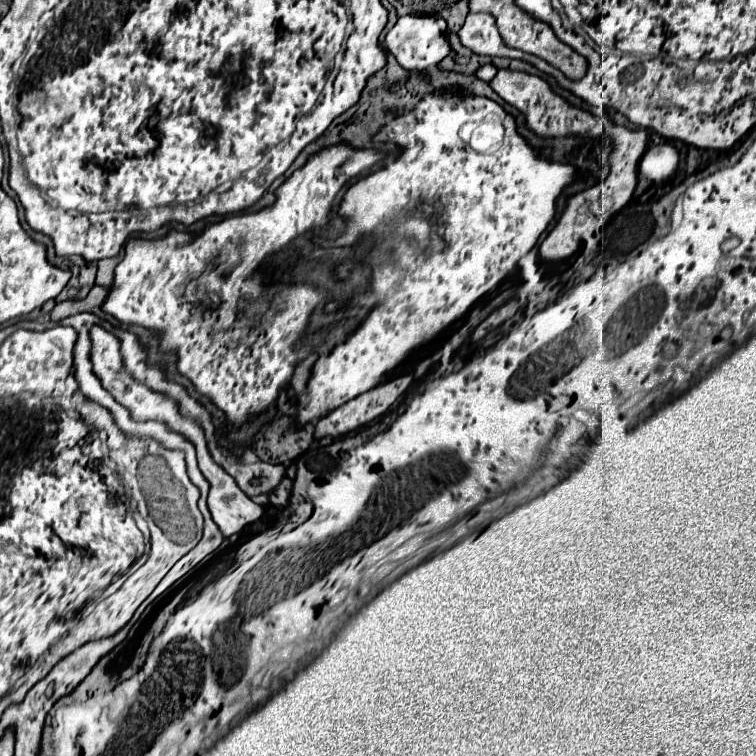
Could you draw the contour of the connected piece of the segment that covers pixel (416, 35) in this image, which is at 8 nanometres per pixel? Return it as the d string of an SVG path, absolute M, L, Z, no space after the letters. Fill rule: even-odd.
M402 16L398 18L396 26L386 34L386 48L406 70L426 70L438 66L452 50L448 42L446 20L434 16Z

